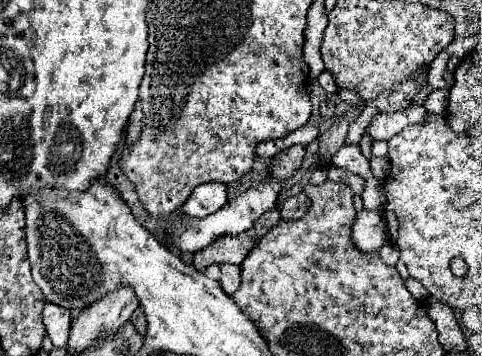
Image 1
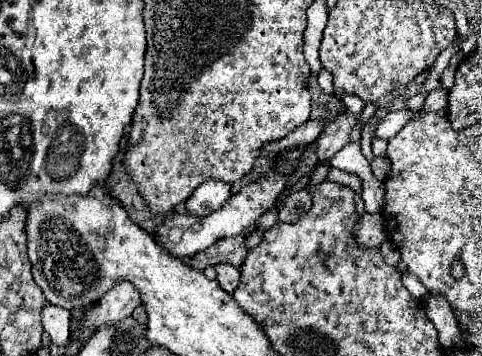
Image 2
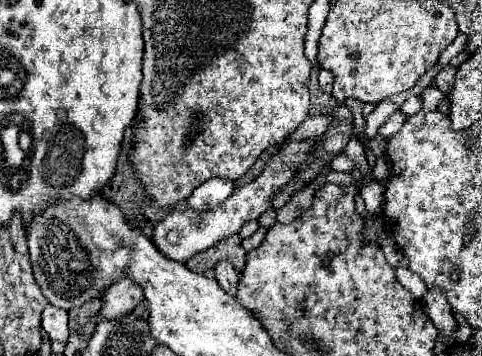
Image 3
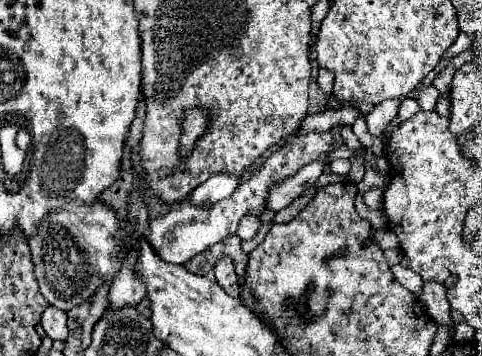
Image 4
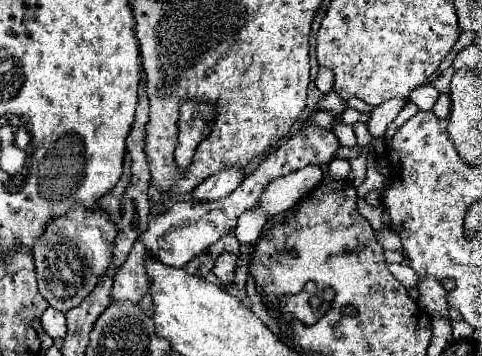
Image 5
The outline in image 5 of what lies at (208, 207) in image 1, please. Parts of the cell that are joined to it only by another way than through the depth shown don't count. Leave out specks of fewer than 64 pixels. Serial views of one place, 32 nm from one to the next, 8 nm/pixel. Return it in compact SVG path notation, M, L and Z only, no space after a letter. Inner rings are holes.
M226 168L224 172L216 172L206 182L202 182L192 192L192 196L194 196L194 200L202 200L202 202L226 198L240 186L242 178L244 178L244 172L234 172L234 168Z

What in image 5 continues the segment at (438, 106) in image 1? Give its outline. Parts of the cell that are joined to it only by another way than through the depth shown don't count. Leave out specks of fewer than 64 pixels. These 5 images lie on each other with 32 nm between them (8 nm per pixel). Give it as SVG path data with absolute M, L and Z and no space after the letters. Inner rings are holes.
M430 84L420 86L420 88L416 88L416 90L410 92L410 100L416 102L416 106L418 106L420 110L432 110L432 106L434 106L436 100L438 100L438 96L440 96L438 90L436 90L434 86L430 86Z

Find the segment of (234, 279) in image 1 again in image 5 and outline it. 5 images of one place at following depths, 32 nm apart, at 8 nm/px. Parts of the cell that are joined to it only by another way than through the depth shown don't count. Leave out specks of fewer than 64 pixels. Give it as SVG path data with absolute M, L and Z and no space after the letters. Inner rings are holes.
M222 254L222 256L218 256L218 260L212 268L214 276L218 278L218 282L224 290L230 290L234 286L234 266L236 266L236 256Z

